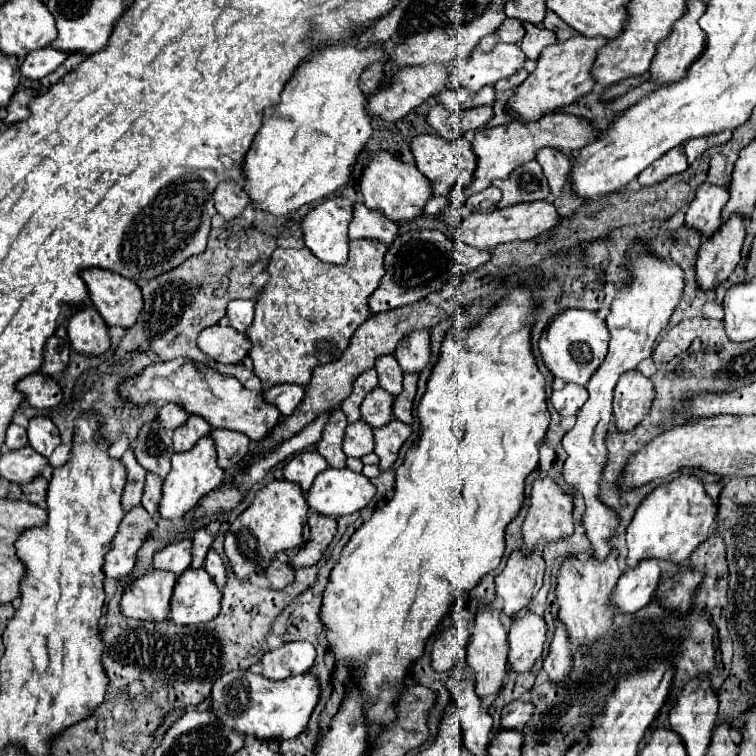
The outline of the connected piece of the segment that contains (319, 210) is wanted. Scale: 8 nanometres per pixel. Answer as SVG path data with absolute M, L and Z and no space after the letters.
M333 197L333 199L327 199L325 203L317 205L301 223L305 247L309 247L311 253L325 263L343 265L347 261L347 255L349 255L347 231L349 231L351 219L353 219L353 201L351 199Z

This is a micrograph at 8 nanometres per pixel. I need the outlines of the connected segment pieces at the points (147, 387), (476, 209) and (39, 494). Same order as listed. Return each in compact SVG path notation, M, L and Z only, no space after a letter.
M177 357L173 361L149 365L139 375L133 375L133 377L127 377L125 381L121 381L119 397L123 401L133 401L137 405L145 405L145 403L155 403L157 407L163 405L157 413L157 423L163 425L167 431L183 425L185 419L189 417L189 413L195 413L195 415L201 415L203 419L207 419L211 423L211 427L215 427L215 429L241 431L251 441L259 443L273 433L273 429L281 423L283 415L295 413L295 409L303 403L305 389L301 385L275 385L275 389L269 389L261 395L261 393L245 389L231 375L221 375L219 371L215 371L203 363L195 363L185 357Z
M491 185L485 191L467 197L465 207L469 211L473 211L473 213L493 213L495 207L497 207L497 203L499 203L499 199L501 199L501 191Z
M39 477L37 481L33 483L27 483L27 485L21 485L23 487L23 499L33 503L33 505L45 505L45 497L47 497L47 487L49 487L49 481L45 477Z

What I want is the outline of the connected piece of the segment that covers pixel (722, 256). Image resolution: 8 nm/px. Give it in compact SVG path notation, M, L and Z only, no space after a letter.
M733 215L721 229L701 243L697 253L697 285L701 291L717 291L735 271L741 259L741 245L745 239L745 221Z

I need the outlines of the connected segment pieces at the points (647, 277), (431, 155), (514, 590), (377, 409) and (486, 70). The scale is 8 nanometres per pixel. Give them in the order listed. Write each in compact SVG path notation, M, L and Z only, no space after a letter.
M633 247L631 249L631 259L629 259L629 269L631 269L631 283L625 291L617 293L611 313L607 315L605 323L611 333L609 341L609 351L601 367L593 373L593 377L587 383L589 399L577 413L577 423L571 431L565 433L561 445L567 453L567 461L563 465L563 477L565 483L583 495L585 501L585 511L583 511L583 527L585 533L593 545L593 557L595 561L605 561L605 557L611 553L611 537L615 529L619 527L621 519L615 509L609 509L601 499L599 499L599 489L601 489L601 475L609 459L609 451L605 449L605 437L609 433L609 421L611 421L611 405L613 405L613 389L619 381L619 377L631 369L635 369L643 359L651 355L653 343L657 335L667 327L669 317L673 309L679 303L681 289L683 289L683 271L679 265L675 265L669 259L655 259L645 253L643 247Z
M421 135L421 137L413 139L411 151L415 155L417 169L431 181L435 195L447 197L447 193L455 185L459 185L459 183L471 185L473 179L475 179L473 175L475 175L475 169L477 169L477 155L473 151L473 145L465 137L459 137L455 141L447 141L441 135Z
M539 549L533 553L513 551L505 569L495 577L495 593L501 597L503 613L513 617L527 607L543 585L545 561Z
M377 387L375 393L369 393L361 405L361 415L371 427L387 425L393 419L393 397L385 389Z
M501 43L493 51L483 53L475 49L465 59L451 61L449 87L479 91L485 85L495 85L503 77L511 77L523 69L527 57L519 45Z

